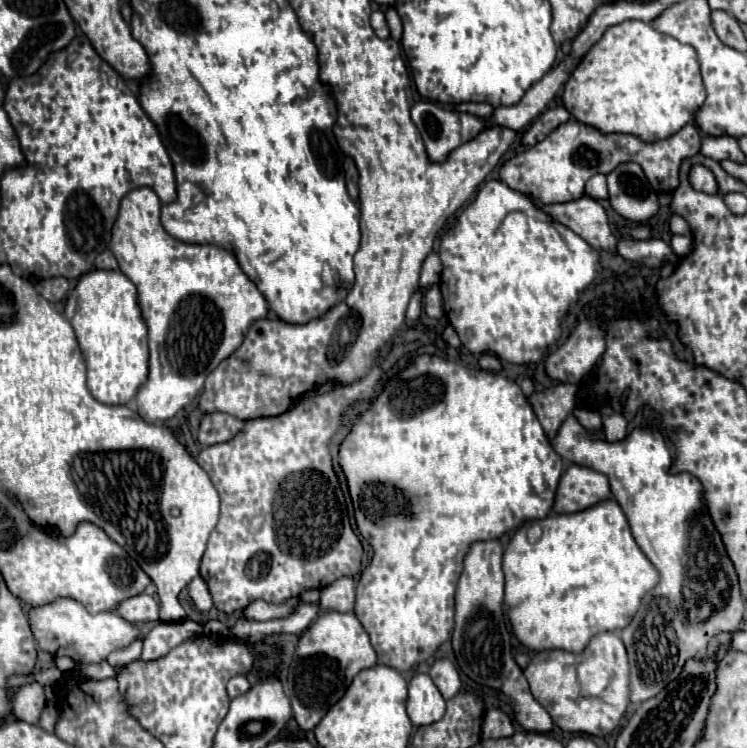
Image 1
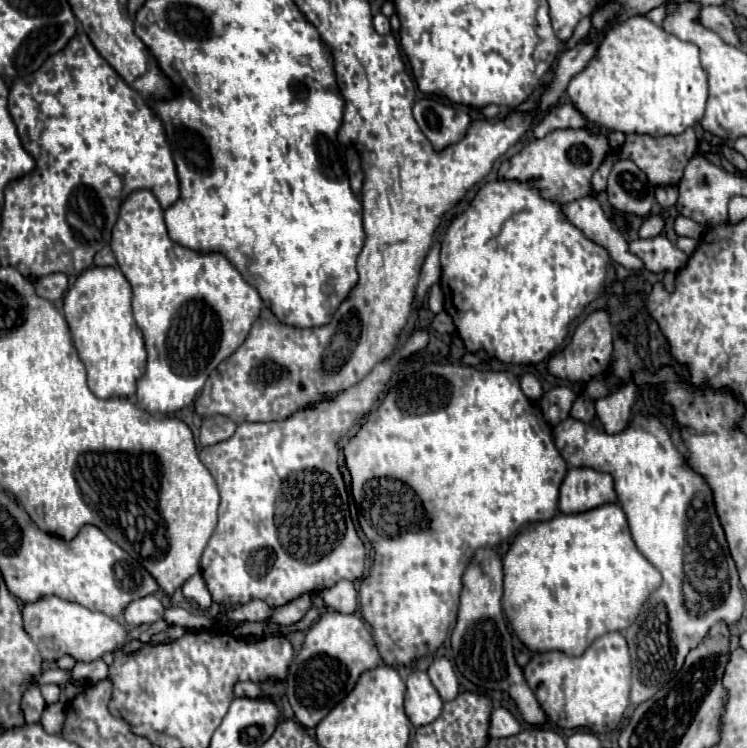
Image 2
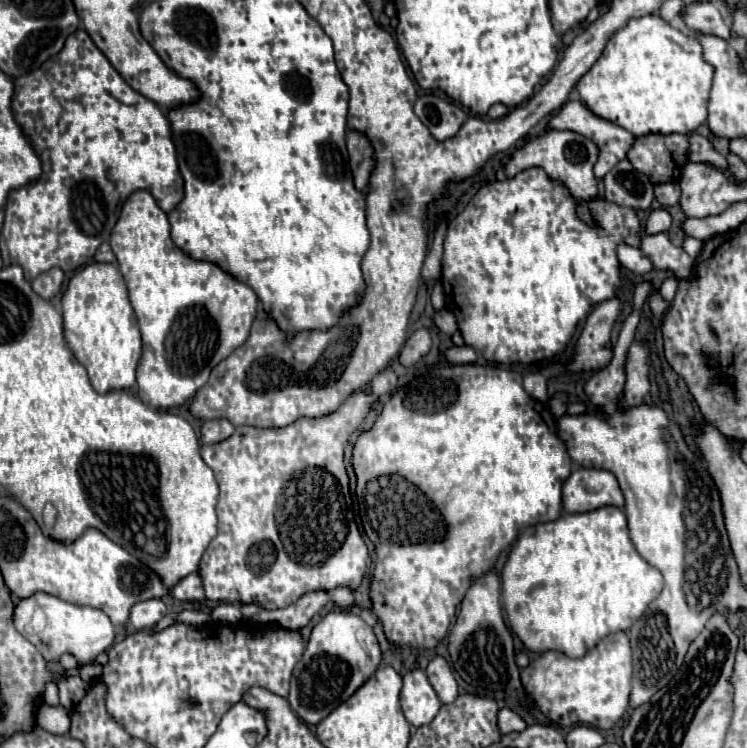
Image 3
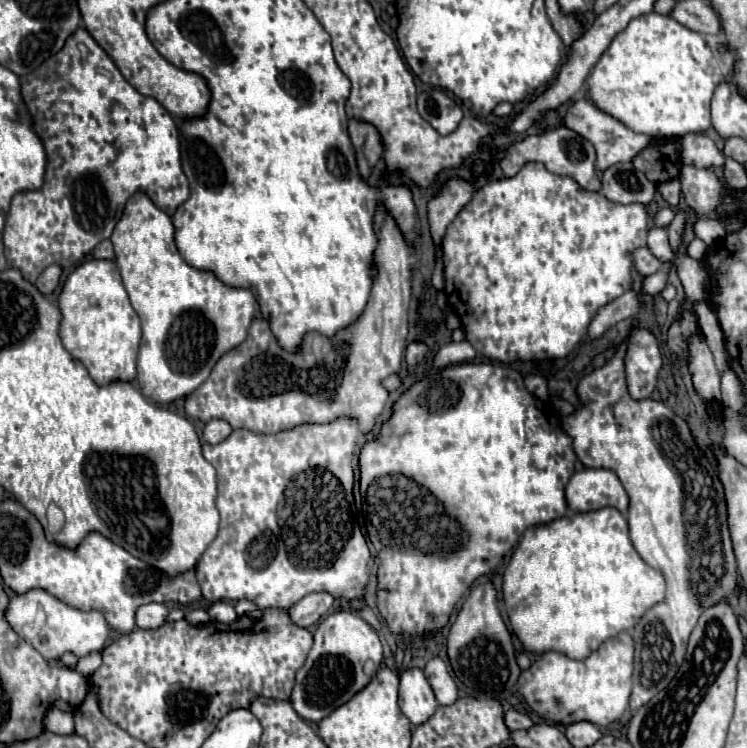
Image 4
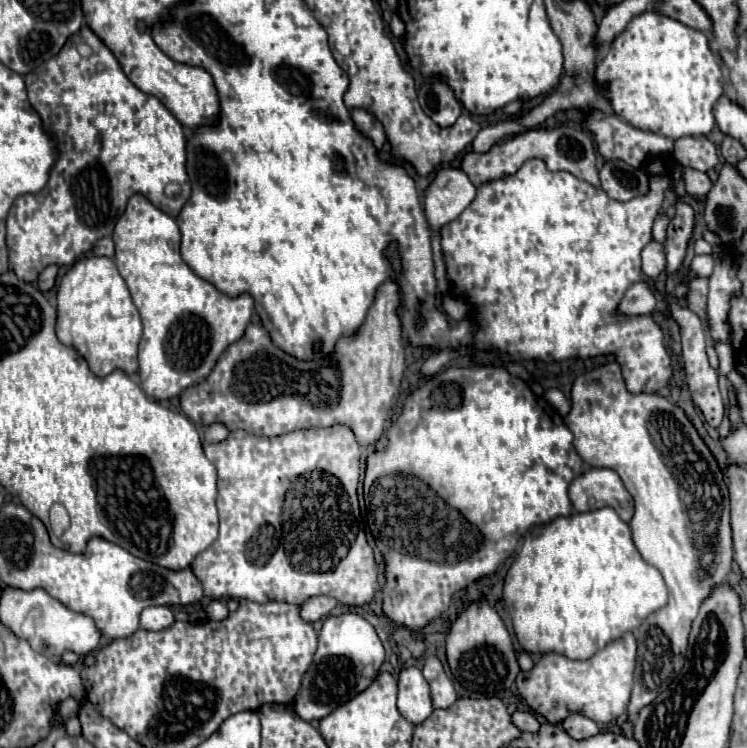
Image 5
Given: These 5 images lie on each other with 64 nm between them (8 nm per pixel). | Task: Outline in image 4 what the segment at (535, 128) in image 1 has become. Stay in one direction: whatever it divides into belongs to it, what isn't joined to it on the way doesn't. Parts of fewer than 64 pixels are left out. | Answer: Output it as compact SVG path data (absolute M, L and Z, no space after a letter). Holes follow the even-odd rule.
M580 98L576 100L568 110L566 110L566 116L562 120L562 124L566 128L572 128L574 132L578 132L580 136L584 136L586 140L590 140L596 148L596 154L598 154L598 160L596 160L596 170L604 172L608 170L612 164L618 164L618 162L630 162L644 146L648 146L654 138L652 136L644 136L644 134L636 134L632 132L630 128L626 128L622 122L618 122L616 118L612 118L610 114L598 110L590 100L586 98Z

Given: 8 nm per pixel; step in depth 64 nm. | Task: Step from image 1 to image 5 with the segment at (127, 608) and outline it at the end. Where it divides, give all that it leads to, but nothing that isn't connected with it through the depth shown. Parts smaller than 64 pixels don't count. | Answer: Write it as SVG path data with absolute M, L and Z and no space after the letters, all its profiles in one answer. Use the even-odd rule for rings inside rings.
M148 606L140 614L140 628L164 630L174 622L174 614L168 606Z

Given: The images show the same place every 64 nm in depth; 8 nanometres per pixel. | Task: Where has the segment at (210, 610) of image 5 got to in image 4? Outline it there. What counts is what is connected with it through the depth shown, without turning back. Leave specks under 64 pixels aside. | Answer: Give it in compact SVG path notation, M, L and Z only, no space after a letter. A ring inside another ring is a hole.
M214 602L208 610L210 618L216 620L216 622L224 622L224 624L230 624L232 620L238 618L236 610L234 610L234 604L232 602Z

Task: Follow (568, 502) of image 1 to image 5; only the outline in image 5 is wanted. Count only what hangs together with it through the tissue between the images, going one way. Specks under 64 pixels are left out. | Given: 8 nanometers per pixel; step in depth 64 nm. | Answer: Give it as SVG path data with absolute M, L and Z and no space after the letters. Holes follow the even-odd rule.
M590 468L572 480L568 488L576 512L592 510L592 496L600 506L614 508L624 522L632 518L632 496L620 476L608 468Z

